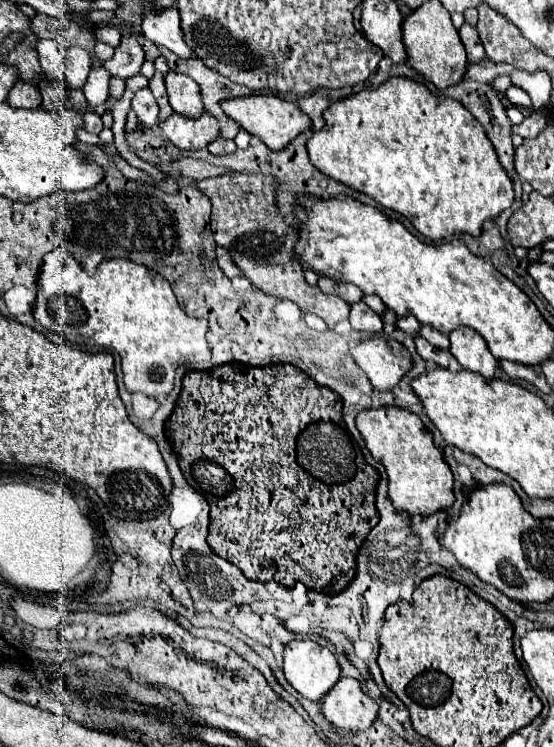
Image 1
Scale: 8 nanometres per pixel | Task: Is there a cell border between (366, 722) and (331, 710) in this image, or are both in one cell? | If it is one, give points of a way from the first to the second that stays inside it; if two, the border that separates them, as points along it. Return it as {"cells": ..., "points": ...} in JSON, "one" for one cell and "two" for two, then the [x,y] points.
{"cells":"one","points":[[354,709]]}

